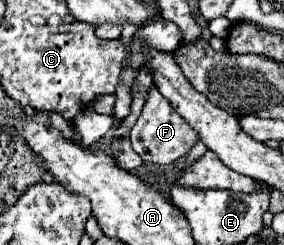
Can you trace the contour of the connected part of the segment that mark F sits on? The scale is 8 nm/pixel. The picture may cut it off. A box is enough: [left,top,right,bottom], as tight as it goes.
[131,86,199,164]

